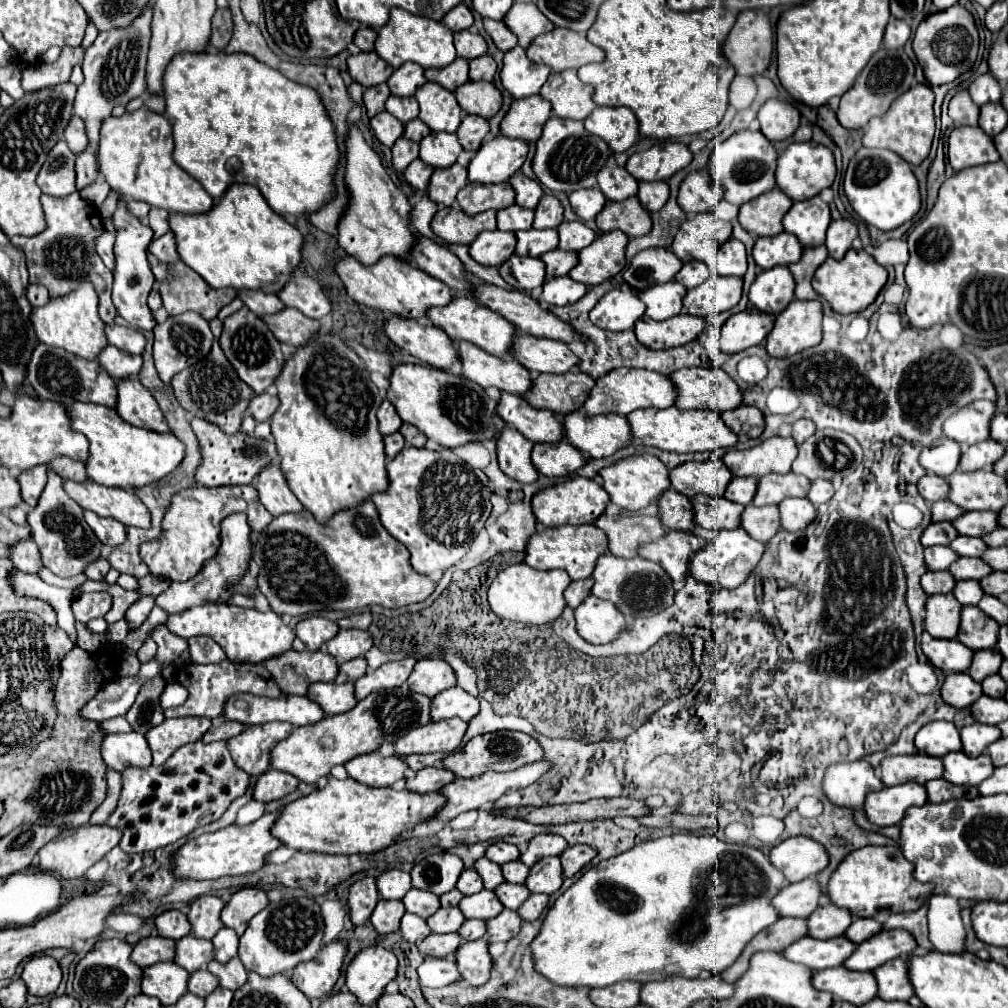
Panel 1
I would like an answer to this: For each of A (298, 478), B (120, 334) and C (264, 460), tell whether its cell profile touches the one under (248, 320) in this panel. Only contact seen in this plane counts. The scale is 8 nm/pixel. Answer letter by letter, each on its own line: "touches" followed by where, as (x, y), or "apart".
A: touches (281, 371)
B: apart
C: apart

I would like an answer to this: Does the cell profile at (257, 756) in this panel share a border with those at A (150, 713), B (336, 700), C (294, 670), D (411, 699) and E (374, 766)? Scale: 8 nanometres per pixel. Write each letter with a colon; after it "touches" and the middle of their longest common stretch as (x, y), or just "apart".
A: apart
B: apart
C: apart
D: touches (276, 744)
E: apart

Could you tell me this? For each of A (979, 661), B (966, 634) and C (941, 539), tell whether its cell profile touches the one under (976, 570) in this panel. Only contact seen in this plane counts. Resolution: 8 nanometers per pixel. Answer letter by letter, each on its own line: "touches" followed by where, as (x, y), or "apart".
A: apart
B: apart
C: apart

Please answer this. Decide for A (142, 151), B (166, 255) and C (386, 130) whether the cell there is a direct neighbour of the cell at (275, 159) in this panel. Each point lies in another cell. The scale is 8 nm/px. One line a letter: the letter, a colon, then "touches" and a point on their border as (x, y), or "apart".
A: touches (182, 167)
B: apart
C: apart

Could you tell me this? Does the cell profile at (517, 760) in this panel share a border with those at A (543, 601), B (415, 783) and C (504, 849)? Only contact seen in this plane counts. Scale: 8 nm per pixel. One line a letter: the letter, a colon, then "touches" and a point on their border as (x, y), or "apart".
A: apart
B: touches (449, 769)
C: apart

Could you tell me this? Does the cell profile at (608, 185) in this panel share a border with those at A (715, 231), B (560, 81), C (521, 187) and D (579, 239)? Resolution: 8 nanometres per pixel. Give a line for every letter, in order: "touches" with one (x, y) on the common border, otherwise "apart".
A: apart
B: apart
C: apart
D: apart

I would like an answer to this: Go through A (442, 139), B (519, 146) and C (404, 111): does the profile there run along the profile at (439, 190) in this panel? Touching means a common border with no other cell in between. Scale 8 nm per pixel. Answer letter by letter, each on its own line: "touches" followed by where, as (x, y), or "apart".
A: touches (446, 167)
B: touches (467, 174)
C: apart

